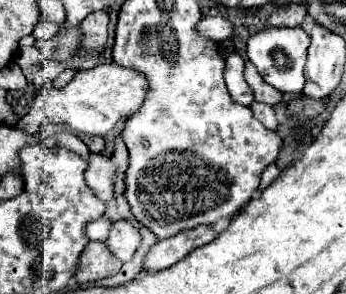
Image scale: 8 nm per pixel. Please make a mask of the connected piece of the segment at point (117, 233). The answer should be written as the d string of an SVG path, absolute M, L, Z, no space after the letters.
M115 221L109 229L109 237L107 237L107 247L109 251L119 259L119 261L129 261L133 257L133 253L137 251L139 243L141 243L141 235L139 231L129 225L127 221Z

